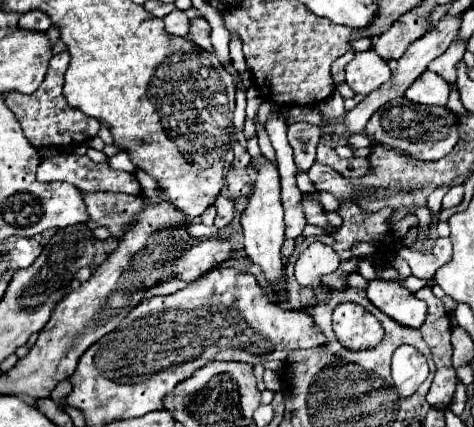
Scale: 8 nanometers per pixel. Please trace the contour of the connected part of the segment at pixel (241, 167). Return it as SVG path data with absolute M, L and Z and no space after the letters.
M234 144L234 162L232 162L232 170L228 172L228 190L232 194L232 198L238 198L238 196L248 197L252 194L252 180L248 176L248 164L251 163L252 158L248 154L248 150L242 146L242 144Z

